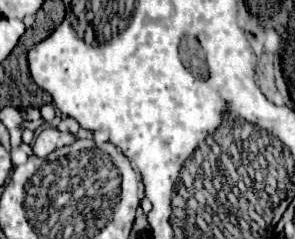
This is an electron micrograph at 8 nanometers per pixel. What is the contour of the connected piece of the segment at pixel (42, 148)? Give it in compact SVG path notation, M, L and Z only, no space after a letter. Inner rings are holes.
M44 129L44 131L36 137L32 149L34 149L34 155L46 157L48 153L52 153L52 151L56 151L56 149L60 149L60 147L72 145L74 141L76 141L76 137L74 137L72 133L62 133L62 131L58 131L58 129Z

